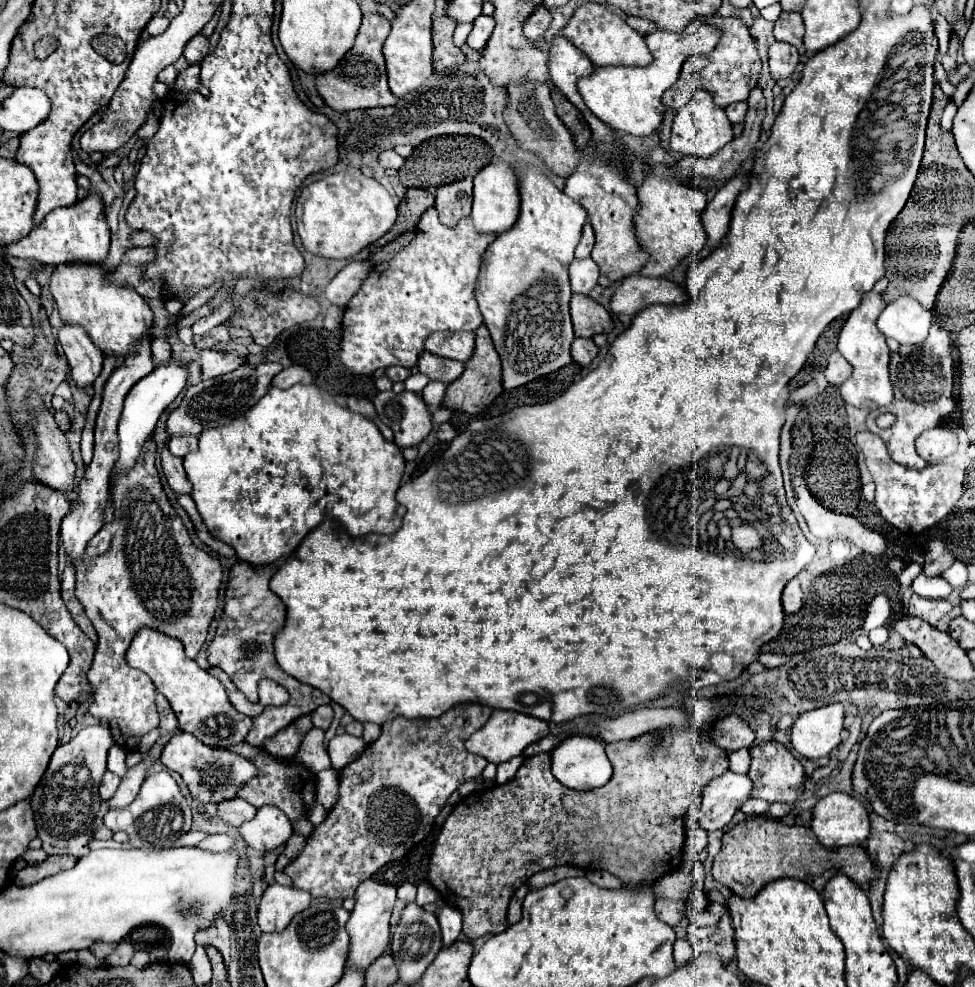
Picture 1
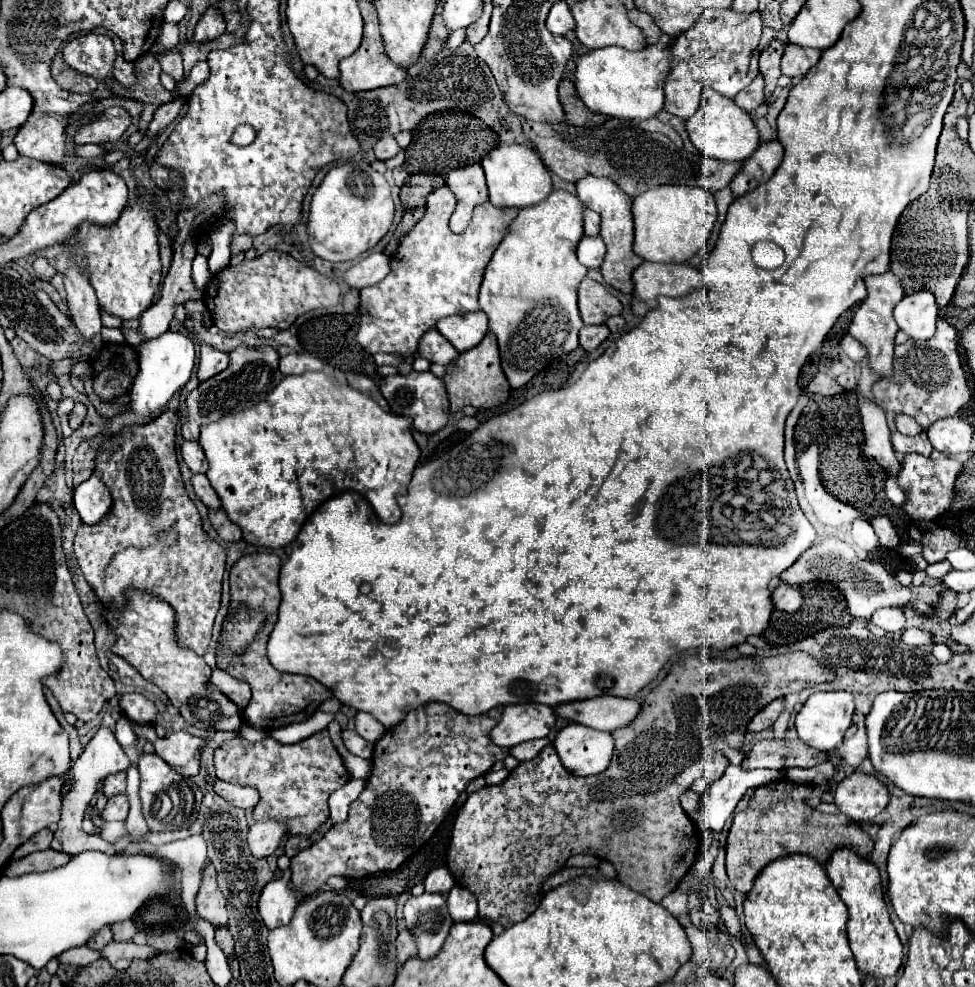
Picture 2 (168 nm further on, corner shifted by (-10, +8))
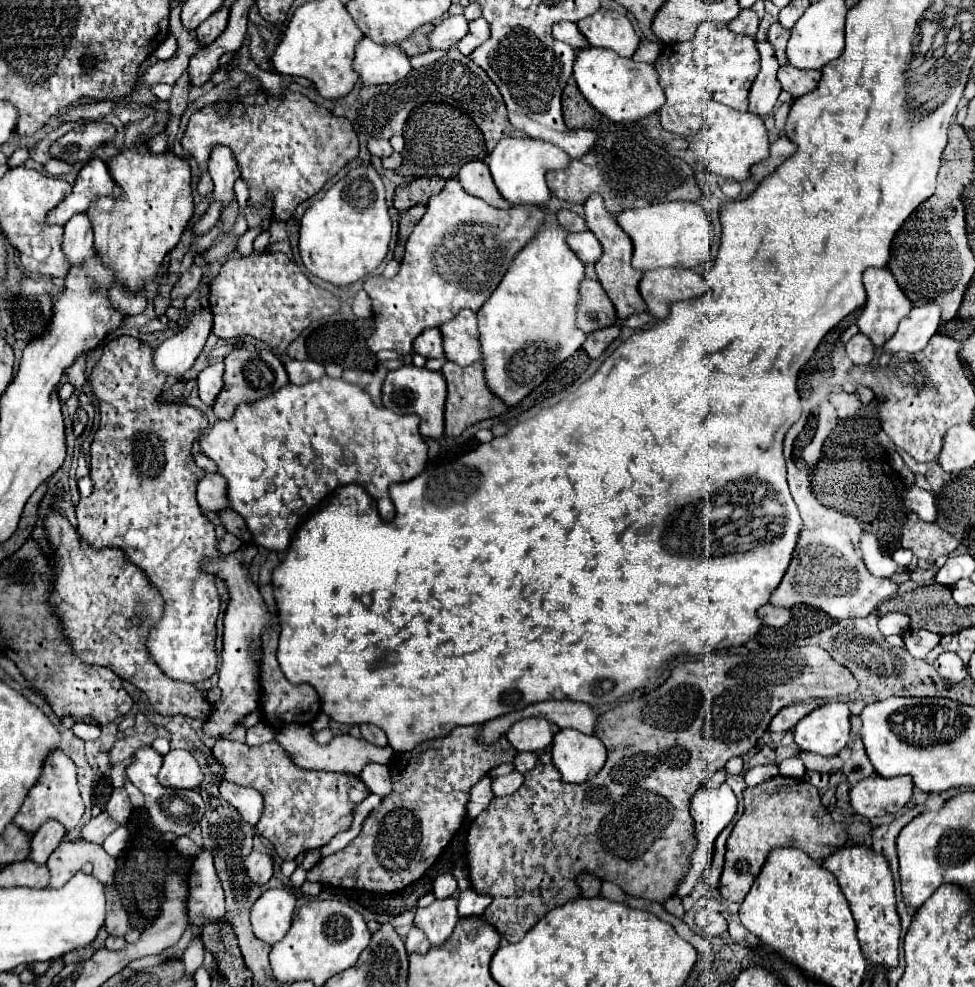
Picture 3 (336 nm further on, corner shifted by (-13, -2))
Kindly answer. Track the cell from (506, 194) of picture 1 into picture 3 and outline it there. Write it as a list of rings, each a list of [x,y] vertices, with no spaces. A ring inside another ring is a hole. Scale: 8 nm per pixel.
[[[511,136],[497,142],[493,152],[487,156],[489,170],[503,198],[509,200],[511,204],[535,204],[535,206],[543,206],[551,196],[545,182],[545,174],[549,170],[565,168],[569,166],[569,162],[571,158],[551,142],[535,138],[511,138]]]

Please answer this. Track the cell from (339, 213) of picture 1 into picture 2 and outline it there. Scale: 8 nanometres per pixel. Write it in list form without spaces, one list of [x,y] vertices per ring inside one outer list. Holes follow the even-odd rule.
[[[342,164],[332,168],[322,184],[316,188],[310,204],[310,214],[308,214],[308,234],[310,234],[310,246],[316,256],[330,260],[330,262],[346,262],[354,260],[362,252],[374,248],[382,236],[390,230],[394,218],[394,200],[390,192],[390,184],[386,182],[384,174],[372,170],[370,164]]]

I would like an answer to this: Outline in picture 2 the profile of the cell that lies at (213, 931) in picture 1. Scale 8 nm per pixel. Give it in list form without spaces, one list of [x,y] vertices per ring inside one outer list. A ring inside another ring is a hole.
[[[206,864],[202,884],[196,896],[196,910],[198,916],[210,922],[214,928],[228,926],[228,912],[226,912],[226,898],[216,884],[216,870],[212,864]]]

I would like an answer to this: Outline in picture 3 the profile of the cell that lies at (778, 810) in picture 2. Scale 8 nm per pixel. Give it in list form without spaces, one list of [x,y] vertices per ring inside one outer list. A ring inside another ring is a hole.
[[[775,776],[759,786],[745,788],[743,802],[745,812],[727,838],[725,866],[719,880],[719,892],[725,900],[743,902],[753,880],[763,868],[769,850],[775,846],[801,848],[813,860],[825,860],[837,848],[847,844],[847,832],[843,824],[831,820],[829,812],[821,804],[817,788],[801,778]]]

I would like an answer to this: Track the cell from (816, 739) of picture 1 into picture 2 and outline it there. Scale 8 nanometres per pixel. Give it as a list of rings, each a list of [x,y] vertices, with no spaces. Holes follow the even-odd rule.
[[[814,692],[796,716],[796,732],[804,744],[810,744],[812,748],[822,752],[830,752],[836,750],[842,742],[844,732],[852,724],[852,714],[854,696],[850,692]]]

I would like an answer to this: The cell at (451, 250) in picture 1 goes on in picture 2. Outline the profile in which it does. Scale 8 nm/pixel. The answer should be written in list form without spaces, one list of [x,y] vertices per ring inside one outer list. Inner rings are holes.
[[[448,186],[434,190],[428,196],[424,218],[410,230],[408,236],[404,236],[398,252],[390,258],[390,274],[376,286],[368,286],[368,288],[360,290],[360,328],[358,328],[356,340],[368,354],[390,352],[390,354],[400,354],[400,356],[414,356],[418,352],[420,338],[428,330],[432,330],[440,318],[480,310],[478,290],[480,290],[484,270],[486,270],[498,242],[504,238],[510,222],[516,218],[518,210],[516,208],[496,208],[490,202],[484,202],[484,204],[476,206],[474,218],[472,218],[470,226],[466,228],[466,232],[454,234],[448,226],[448,220],[450,220],[454,208],[456,208],[456,198]]]

